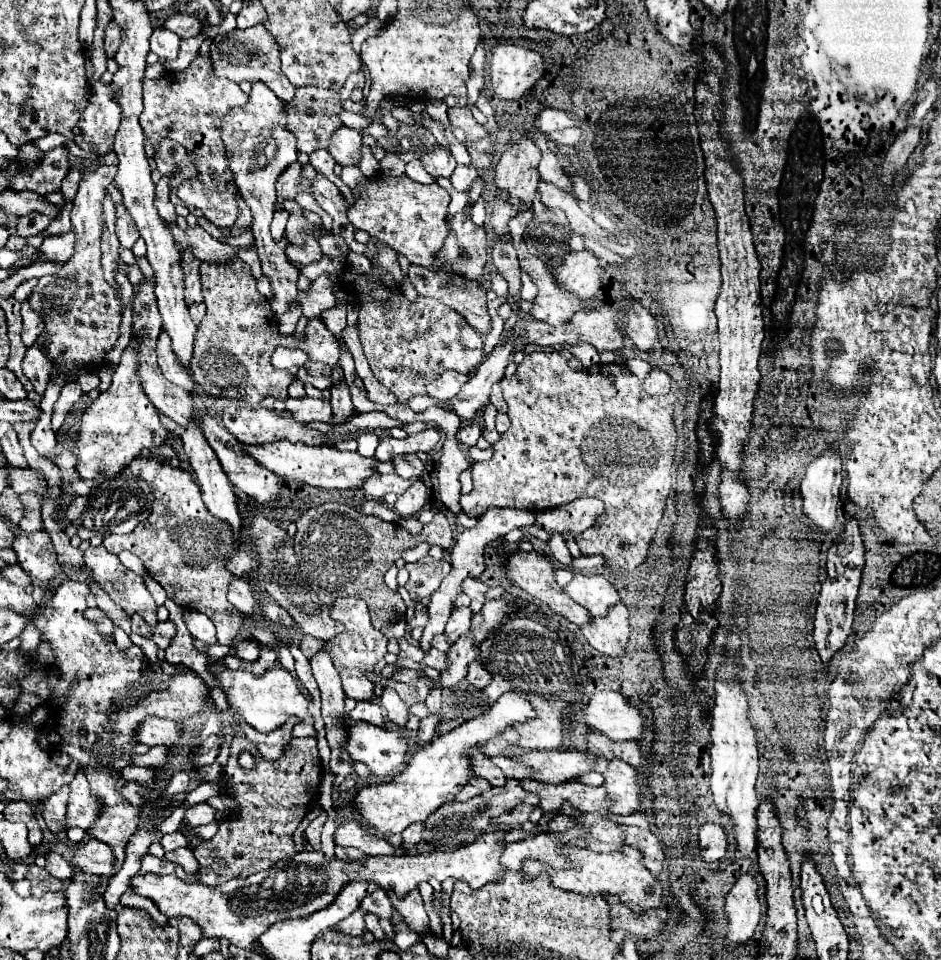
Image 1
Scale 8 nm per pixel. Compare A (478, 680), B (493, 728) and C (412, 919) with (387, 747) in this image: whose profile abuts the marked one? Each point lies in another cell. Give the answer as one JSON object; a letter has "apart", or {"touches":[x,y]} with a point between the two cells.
{"A":"apart","B":{"touches":[399,771]},"C":"apart"}

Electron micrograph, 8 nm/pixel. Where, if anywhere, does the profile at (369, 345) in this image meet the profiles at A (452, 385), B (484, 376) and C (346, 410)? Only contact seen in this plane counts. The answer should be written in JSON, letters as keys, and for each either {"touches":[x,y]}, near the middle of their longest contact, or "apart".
{"A":{"touches":[441,375]},"B":{"touches":[476,366]},"C":"apart"}

